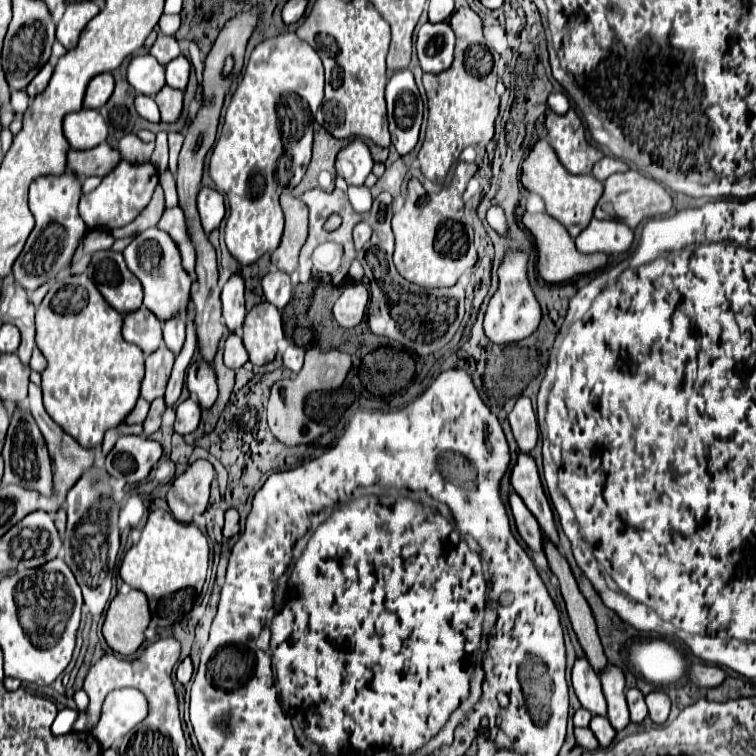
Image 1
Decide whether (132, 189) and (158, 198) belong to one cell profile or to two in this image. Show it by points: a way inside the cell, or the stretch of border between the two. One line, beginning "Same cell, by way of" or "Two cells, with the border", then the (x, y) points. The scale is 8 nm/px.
Two cells, with the border (111, 232), (115, 228), (122, 228), (135, 221), (142, 213), (142, 210), (149, 206), (156, 188), (159, 187)

